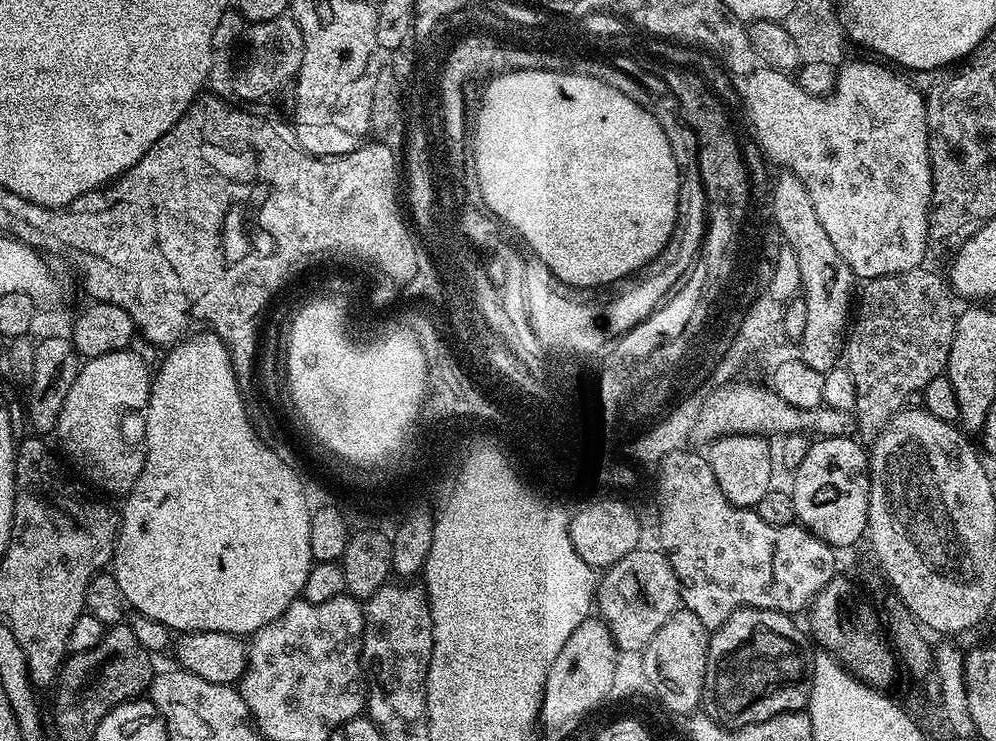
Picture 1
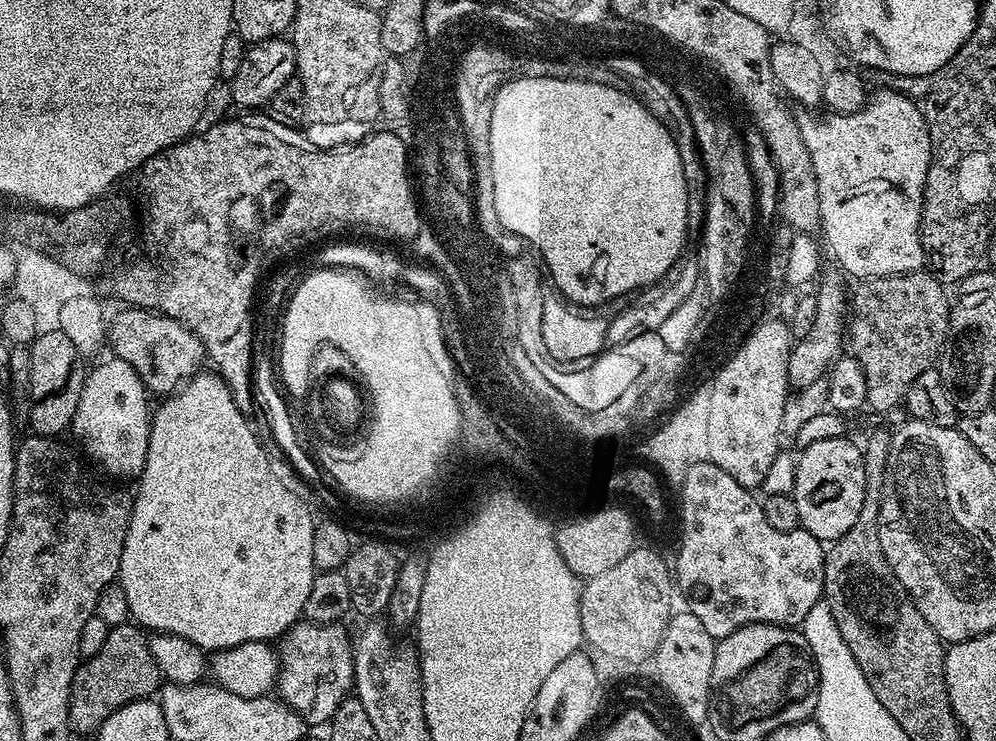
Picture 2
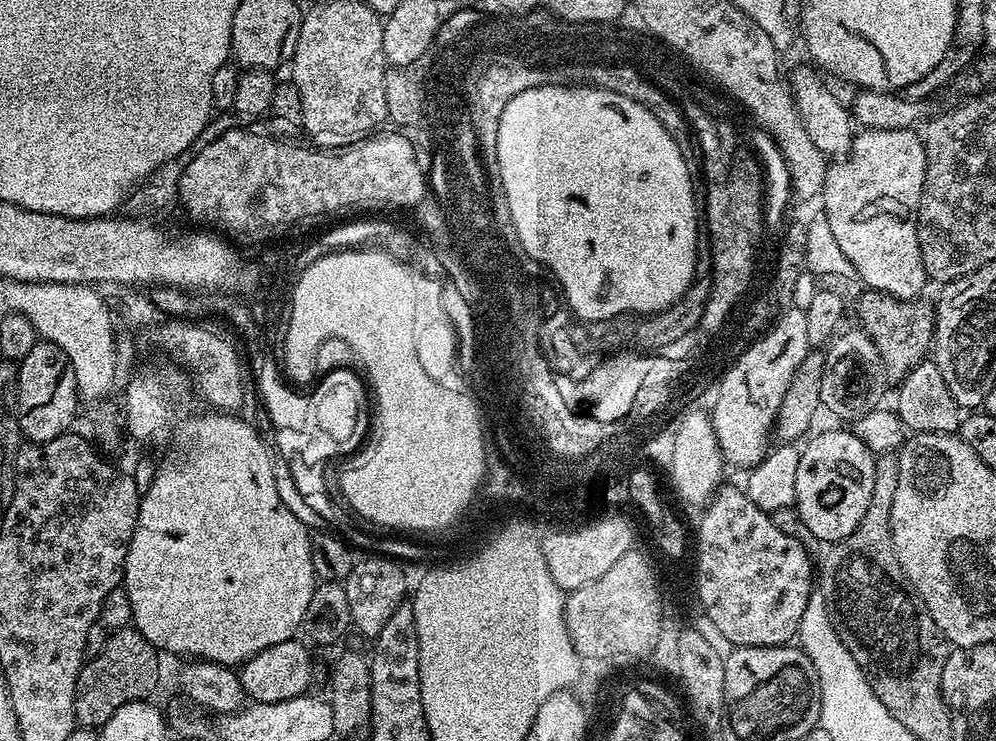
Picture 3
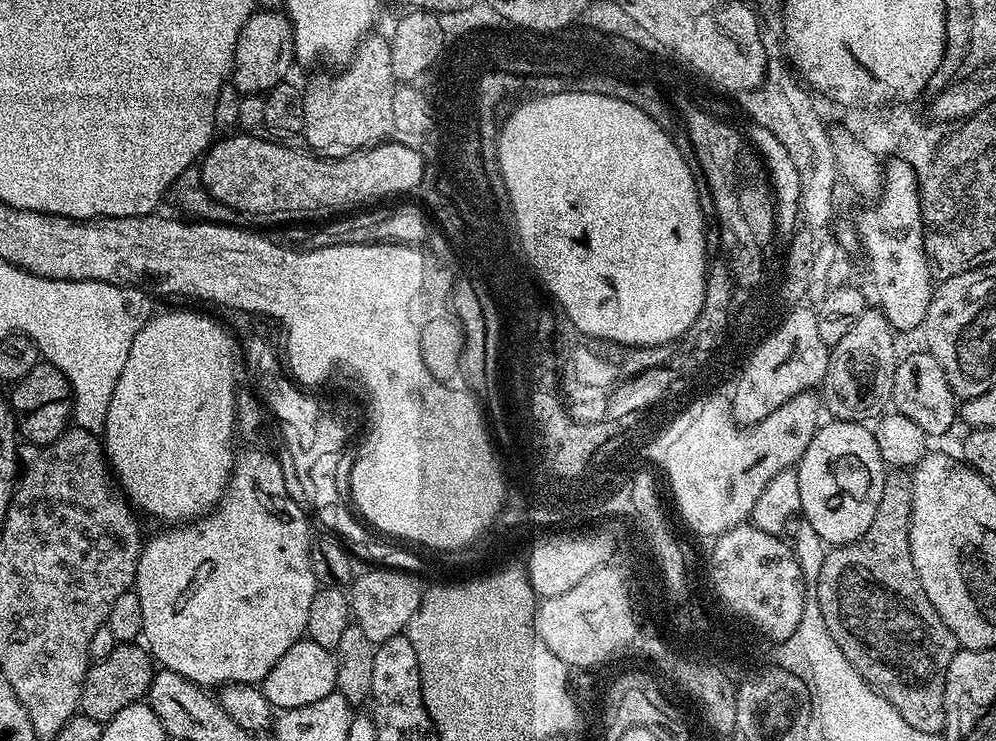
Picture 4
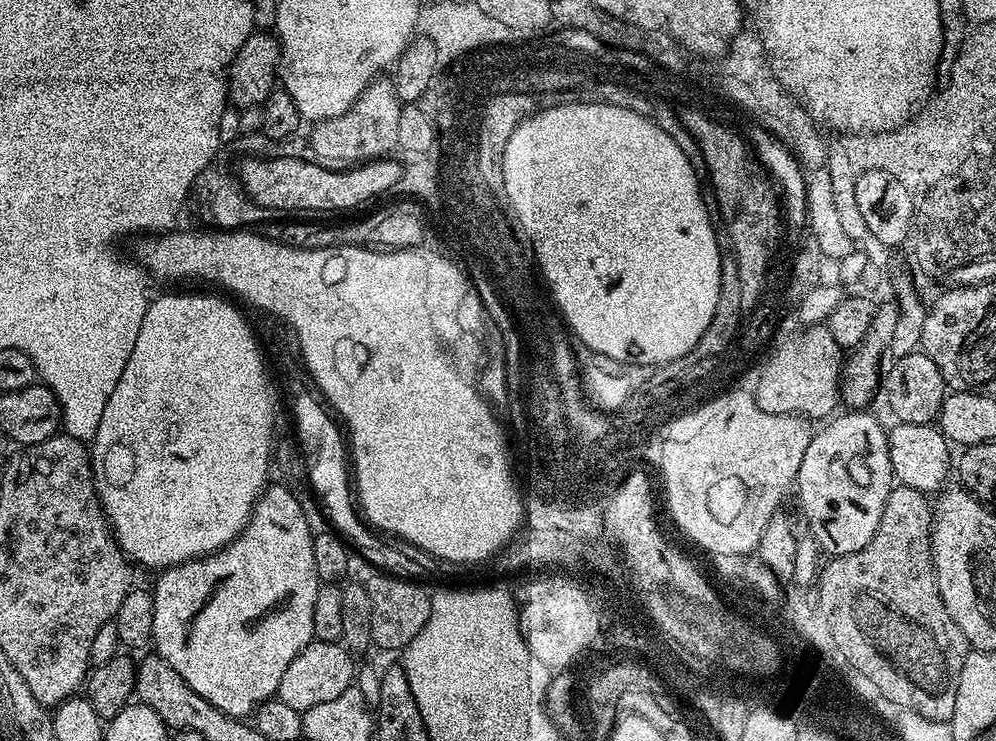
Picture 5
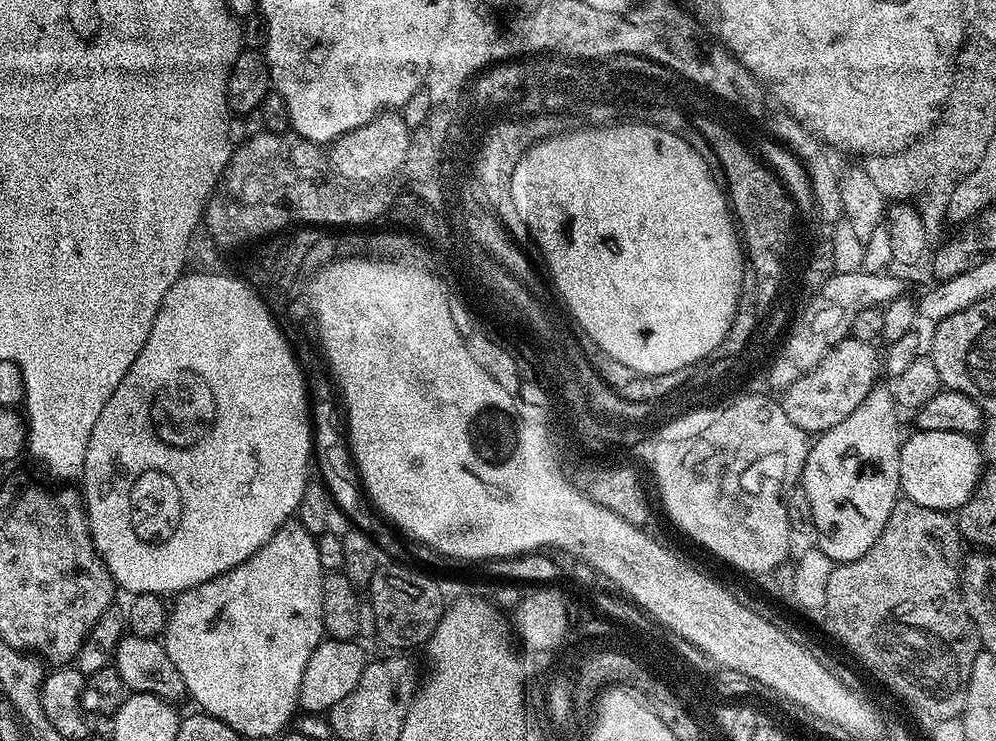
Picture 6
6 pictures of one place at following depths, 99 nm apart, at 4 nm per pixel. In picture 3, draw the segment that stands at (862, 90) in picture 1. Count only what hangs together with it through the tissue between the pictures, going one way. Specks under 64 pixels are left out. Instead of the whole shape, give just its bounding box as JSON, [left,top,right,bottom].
[822,128,928,300]

